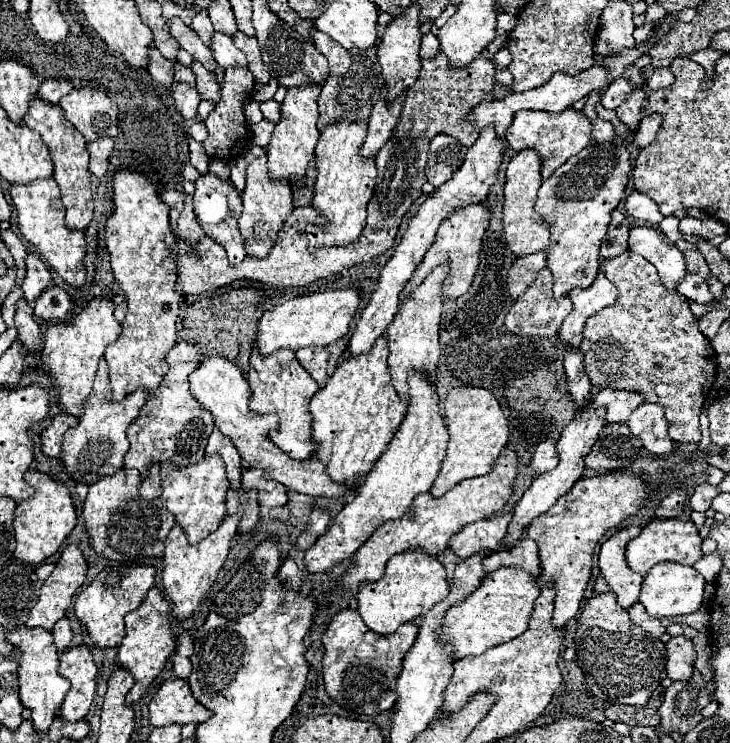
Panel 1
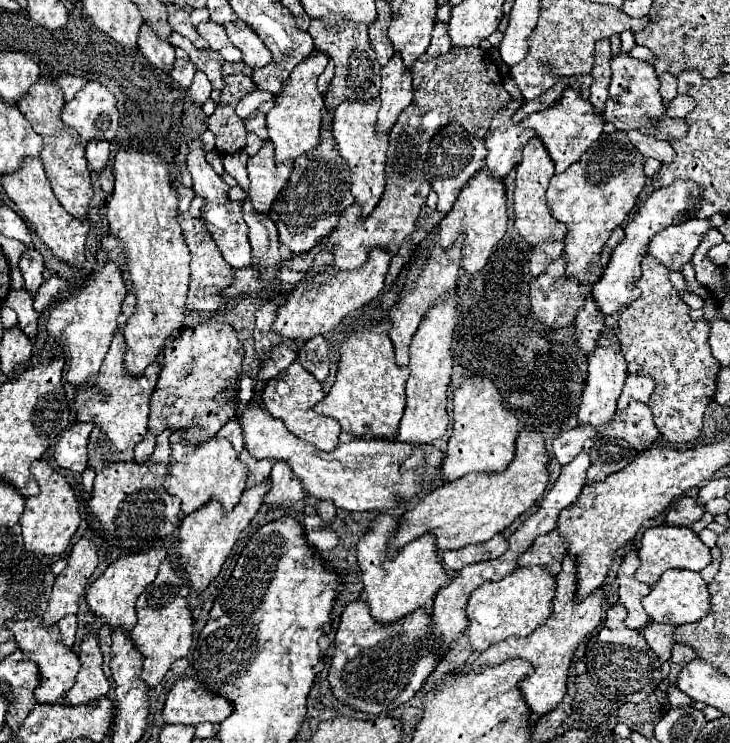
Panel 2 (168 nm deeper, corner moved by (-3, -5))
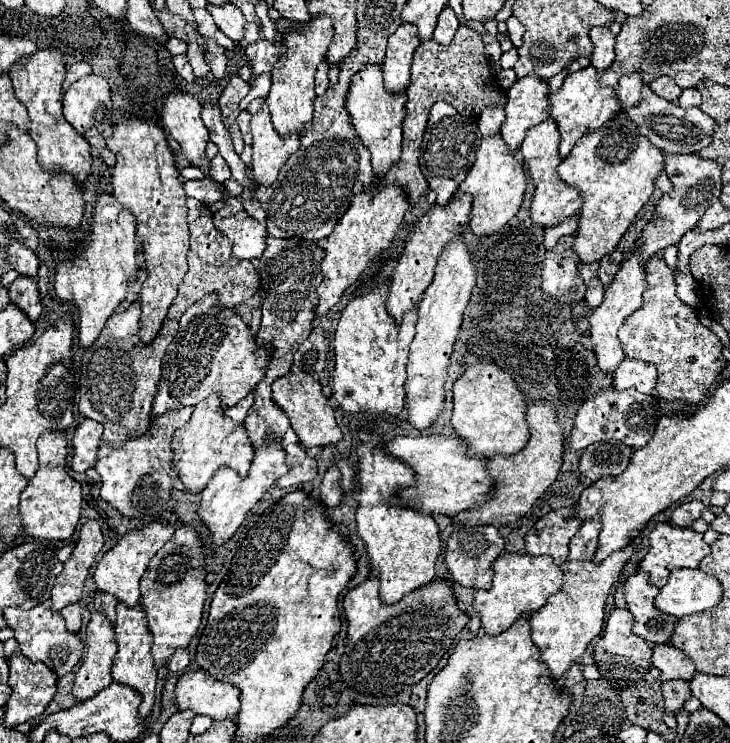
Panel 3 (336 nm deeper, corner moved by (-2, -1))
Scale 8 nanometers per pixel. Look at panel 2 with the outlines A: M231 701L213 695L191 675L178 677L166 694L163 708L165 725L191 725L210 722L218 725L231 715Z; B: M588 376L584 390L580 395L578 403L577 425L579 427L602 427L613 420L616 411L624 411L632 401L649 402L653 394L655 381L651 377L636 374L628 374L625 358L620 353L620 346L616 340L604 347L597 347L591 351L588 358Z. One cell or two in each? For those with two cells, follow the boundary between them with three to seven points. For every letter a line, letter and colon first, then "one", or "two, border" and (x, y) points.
A: one
B: two, border (628, 374), (622, 384), (621, 393), (616, 400), (616, 410)

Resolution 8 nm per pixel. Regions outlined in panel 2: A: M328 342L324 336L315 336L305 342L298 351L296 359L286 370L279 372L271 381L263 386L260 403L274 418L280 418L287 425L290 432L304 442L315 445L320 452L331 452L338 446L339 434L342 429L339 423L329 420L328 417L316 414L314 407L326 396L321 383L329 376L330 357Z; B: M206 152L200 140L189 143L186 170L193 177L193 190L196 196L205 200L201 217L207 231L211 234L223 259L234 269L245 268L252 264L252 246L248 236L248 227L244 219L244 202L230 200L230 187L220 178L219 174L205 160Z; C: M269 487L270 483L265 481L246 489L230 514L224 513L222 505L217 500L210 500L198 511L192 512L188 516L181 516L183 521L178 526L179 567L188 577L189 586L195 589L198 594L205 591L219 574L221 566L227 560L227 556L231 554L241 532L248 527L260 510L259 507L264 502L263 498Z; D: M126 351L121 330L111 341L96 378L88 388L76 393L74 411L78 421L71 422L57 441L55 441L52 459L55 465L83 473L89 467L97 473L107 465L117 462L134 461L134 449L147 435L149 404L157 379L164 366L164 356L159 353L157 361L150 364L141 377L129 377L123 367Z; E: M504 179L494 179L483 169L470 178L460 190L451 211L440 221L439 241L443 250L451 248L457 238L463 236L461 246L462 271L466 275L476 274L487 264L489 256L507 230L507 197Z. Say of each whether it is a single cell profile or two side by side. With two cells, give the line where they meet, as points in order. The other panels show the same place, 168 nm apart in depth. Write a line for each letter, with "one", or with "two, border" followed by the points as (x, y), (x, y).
A: two, border (298, 359), (308, 371), (320, 383)
B: one
C: one
D: two, border (78, 421), (89, 421), (93, 425), (86, 444), (86, 463), (88, 466)
E: one

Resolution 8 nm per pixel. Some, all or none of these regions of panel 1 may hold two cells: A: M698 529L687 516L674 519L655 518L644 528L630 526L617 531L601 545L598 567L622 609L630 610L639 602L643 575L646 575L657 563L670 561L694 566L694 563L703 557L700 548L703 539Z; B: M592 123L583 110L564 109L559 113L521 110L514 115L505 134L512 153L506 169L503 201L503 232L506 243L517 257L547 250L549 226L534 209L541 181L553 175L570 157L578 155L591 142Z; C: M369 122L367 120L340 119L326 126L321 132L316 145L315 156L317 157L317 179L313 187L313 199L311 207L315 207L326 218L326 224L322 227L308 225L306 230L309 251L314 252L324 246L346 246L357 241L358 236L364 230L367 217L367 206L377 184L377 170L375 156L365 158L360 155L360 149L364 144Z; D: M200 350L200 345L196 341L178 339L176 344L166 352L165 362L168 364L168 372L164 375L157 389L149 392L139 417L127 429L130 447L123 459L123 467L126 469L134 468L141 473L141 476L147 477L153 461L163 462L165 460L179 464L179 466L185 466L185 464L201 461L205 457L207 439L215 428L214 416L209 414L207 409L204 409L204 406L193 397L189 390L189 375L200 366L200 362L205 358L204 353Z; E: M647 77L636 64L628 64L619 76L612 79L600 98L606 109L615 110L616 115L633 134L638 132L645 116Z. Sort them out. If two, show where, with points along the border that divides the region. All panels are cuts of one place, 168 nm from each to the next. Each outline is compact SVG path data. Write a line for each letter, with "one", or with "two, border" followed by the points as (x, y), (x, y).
A: two, border (641, 528), (637, 535), (627, 544), (624, 555), (626, 563), (642, 575)
B: two, border (512, 153), (526, 147), (533, 148), (540, 156), (540, 175), (543, 178)
C: one
D: one
E: two, border (643, 90), (641, 88), (635, 90), (615, 110)

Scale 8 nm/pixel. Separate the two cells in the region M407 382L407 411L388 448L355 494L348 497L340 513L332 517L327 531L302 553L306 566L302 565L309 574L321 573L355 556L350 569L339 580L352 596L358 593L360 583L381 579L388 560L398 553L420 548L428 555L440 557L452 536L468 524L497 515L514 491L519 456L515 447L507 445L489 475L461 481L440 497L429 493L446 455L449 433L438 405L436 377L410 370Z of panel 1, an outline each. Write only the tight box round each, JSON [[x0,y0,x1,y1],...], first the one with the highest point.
[[302,370,449,573],[339,446,518,596]]

